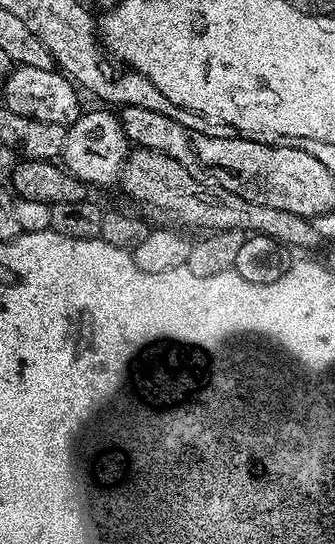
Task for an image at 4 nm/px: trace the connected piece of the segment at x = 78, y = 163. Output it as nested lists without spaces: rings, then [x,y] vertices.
[[[85,109],[79,120],[67,127],[66,144],[62,155],[64,169],[92,188],[108,186],[111,182],[113,185],[124,170],[124,162],[130,153],[130,143],[119,117],[111,109],[100,109],[104,110]]]

